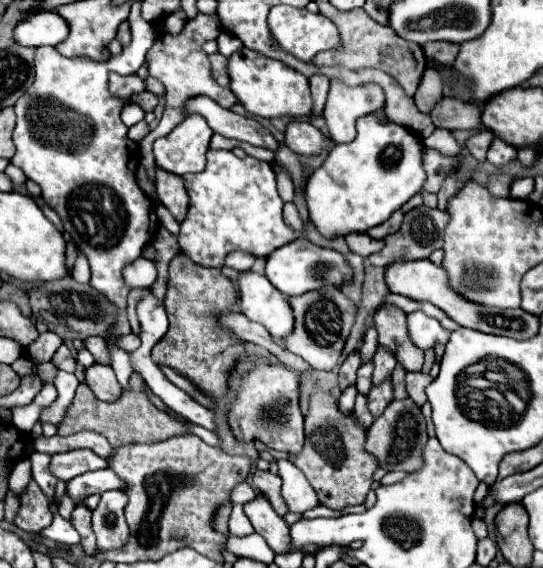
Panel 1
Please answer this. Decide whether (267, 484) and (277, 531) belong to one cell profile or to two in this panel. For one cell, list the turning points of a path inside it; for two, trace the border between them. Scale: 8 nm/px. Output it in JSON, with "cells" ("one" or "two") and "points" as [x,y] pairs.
{"cells":"two","points":[[262,495],[264,495],[268,499],[269,505],[272,505],[272,508],[276,511],[276,514],[279,514],[281,517],[284,517]]}

